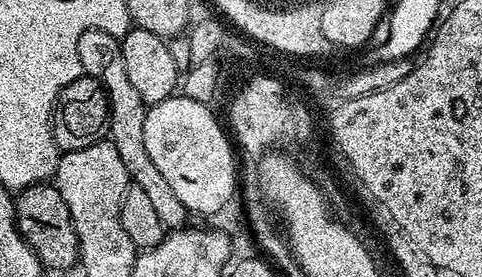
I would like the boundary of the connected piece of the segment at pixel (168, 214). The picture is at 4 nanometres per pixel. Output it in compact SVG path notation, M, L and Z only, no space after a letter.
M90 28L77 38L77 54L81 58L84 76L92 76L107 92L107 106L109 119L107 132L116 132L119 136L112 135L110 142L117 146L117 154L121 154L121 162L125 162L130 183L141 186L150 197L154 205L154 213L167 230L178 230L188 223L189 213L187 207L177 198L177 193L169 187L169 182L153 166L153 158L149 158L149 150L145 150L145 114L149 105L137 94L136 88L129 82L129 74L125 71L125 58L120 37L105 34L105 30Z

